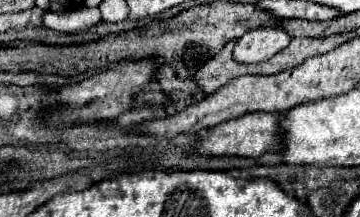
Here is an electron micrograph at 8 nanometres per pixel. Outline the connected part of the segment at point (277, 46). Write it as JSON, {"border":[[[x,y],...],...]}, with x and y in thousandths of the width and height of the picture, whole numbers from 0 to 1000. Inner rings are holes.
{"border":[[[742,120],[742,129],[708,129],[697,147],[681,147],[653,230],[647,267],[675,295],[708,295],[747,276],[775,230],[786,230],[803,203],[808,166],[781,120]]]}

